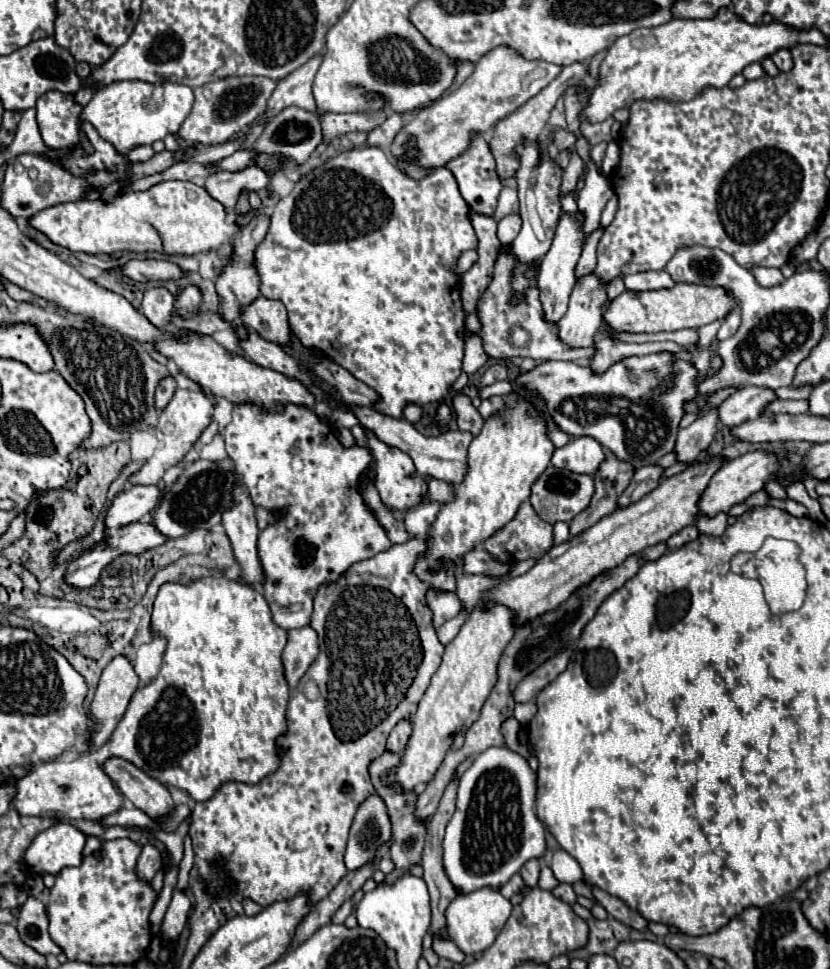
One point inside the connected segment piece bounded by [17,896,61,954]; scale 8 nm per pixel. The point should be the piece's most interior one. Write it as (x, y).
(32, 923)

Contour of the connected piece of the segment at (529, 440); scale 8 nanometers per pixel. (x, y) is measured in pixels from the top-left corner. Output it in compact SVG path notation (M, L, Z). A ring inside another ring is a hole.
M509 394L507 410L501 416L491 416L489 420L485 420L481 434L473 438L467 456L467 474L461 480L461 484L455 486L453 500L441 506L435 522L431 524L425 536L425 544L429 544L429 548L425 550L425 556L417 558L417 564L413 566L413 574L419 580L423 580L429 588L437 588L437 592L457 592L457 574L463 572L465 552L471 552L475 546L483 544L489 536L497 534L505 524L509 524L509 520L513 520L517 508L525 500L529 500L531 486L537 482L541 472L545 472L545 468L549 466L553 450L555 446L547 438L545 420L541 418L541 414L523 398Z

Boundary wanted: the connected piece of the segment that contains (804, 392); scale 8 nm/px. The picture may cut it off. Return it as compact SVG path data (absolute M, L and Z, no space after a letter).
M807 386L801 389L793 389L790 387L781 387L775 390L775 393L779 399L783 400L799 400L807 399L809 394L814 390L814 387Z

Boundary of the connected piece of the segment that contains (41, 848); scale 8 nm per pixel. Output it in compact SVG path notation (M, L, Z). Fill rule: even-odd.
M55 824L35 836L25 852L25 864L31 874L57 876L65 866L77 866L83 860L85 834L71 824Z

